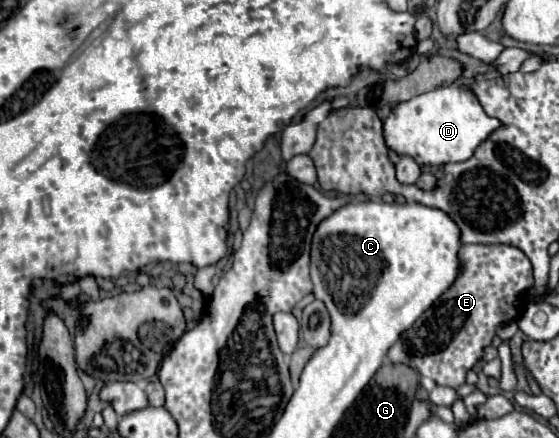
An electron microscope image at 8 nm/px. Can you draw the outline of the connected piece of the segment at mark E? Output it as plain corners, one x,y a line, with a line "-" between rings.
504,243
464,245
460,249
460,259
464,267
454,285
424,315
420,315
420,319
408,331
404,331
388,351
388,359
392,363
404,363
416,369
420,375
430,377
436,383
452,389
460,387
466,379
466,373
484,357
484,349
492,345
498,327
502,323
518,321
518,317
522,315
522,305
528,305
526,293
534,285
532,263
524,255
524,251
514,245
504,245

